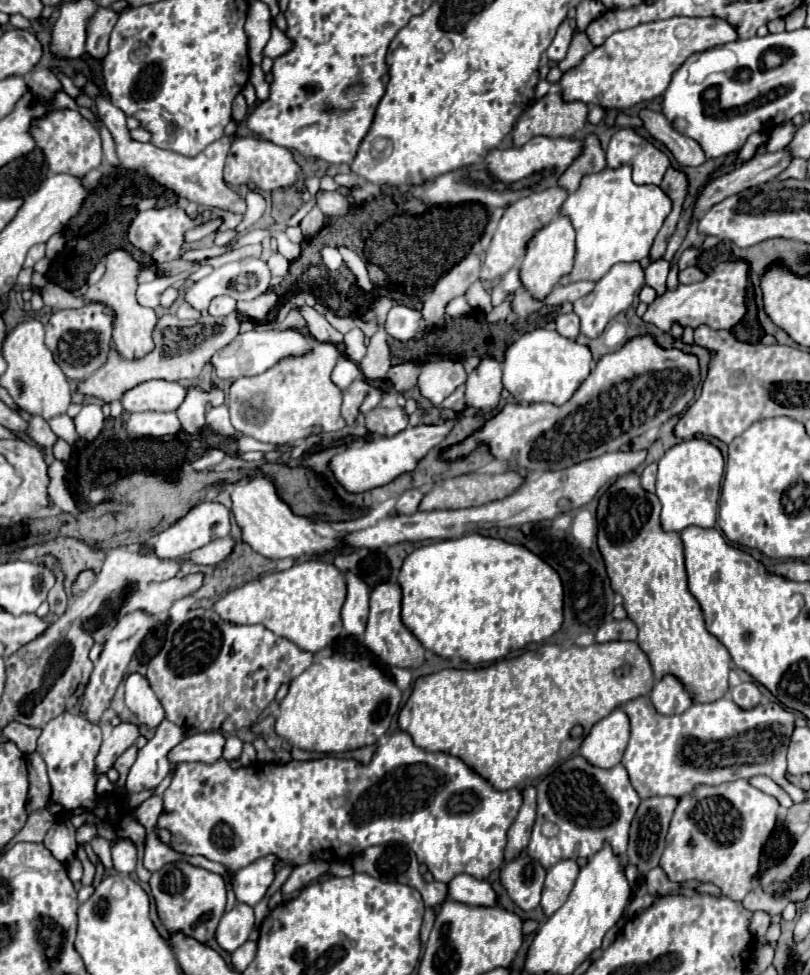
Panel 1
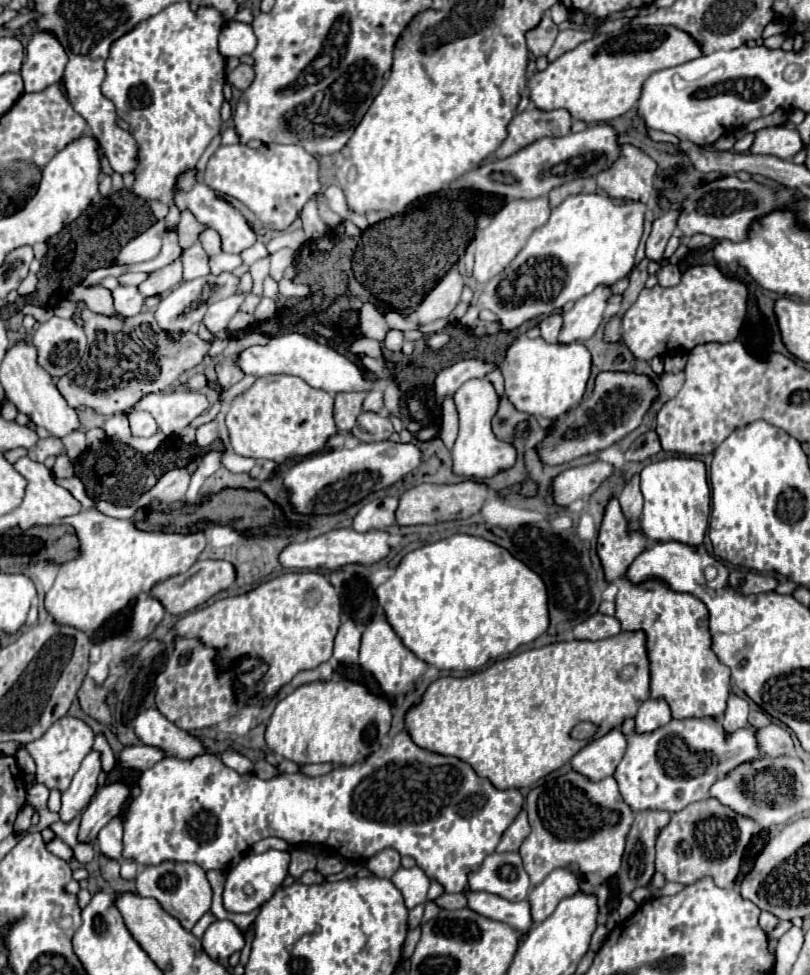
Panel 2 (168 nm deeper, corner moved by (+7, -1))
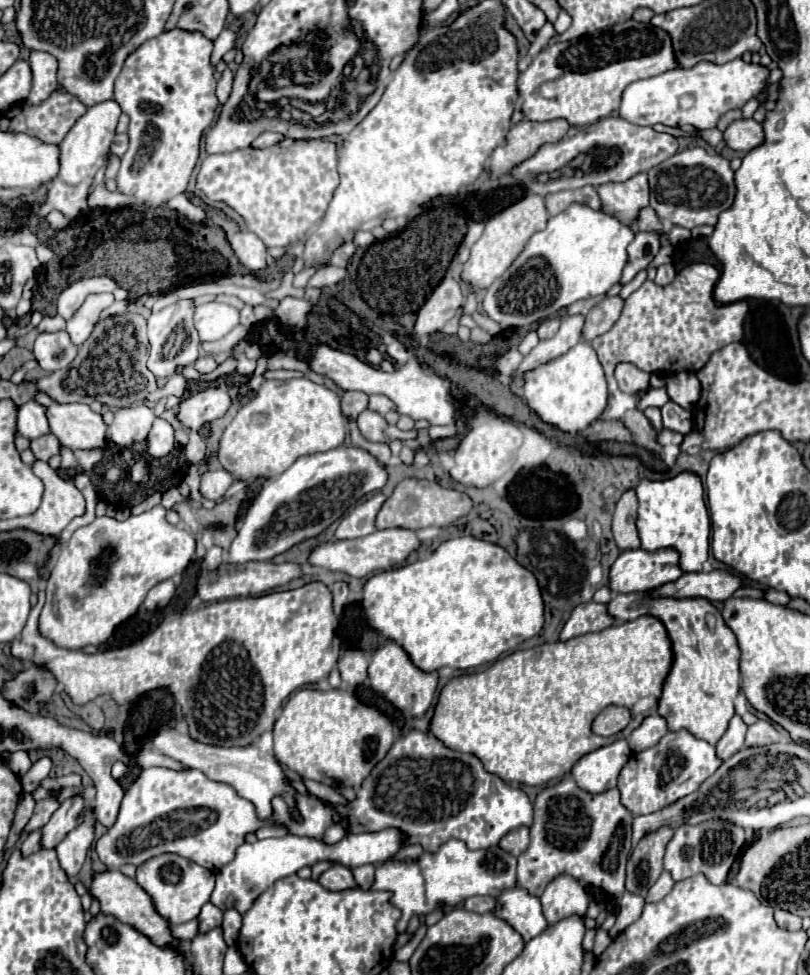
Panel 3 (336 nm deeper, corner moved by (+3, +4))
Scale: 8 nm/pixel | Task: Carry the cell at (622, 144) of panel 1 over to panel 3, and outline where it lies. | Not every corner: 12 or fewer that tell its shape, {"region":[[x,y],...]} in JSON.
{"region":[[645,172],[599,186],[603,210],[629,226],[649,206]]}

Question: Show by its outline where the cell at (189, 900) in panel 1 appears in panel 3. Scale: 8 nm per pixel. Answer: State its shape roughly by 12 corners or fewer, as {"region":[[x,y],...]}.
{"region":[[177,854],[137,868],[135,880],[169,924],[197,918],[211,870]]}

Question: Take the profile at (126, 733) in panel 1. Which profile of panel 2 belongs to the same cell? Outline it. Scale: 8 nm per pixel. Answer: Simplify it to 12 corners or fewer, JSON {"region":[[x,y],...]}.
{"region":[[99,753],[83,759],[61,795],[59,817],[73,821],[97,791]]}

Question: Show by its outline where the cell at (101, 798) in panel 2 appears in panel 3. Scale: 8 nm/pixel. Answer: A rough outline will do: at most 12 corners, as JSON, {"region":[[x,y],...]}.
{"region":[[95,812],[55,848],[69,878],[81,870],[95,842]]}

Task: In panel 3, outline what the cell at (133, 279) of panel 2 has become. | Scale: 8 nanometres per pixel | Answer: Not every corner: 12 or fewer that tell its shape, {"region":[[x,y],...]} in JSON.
{"region":[[109,276],[77,280],[61,292],[57,312],[65,320],[91,292],[113,292]]}

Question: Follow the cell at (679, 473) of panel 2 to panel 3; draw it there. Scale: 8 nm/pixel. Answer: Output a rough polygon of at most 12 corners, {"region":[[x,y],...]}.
{"region":[[691,470],[637,486],[641,548],[701,572],[711,518]]}

